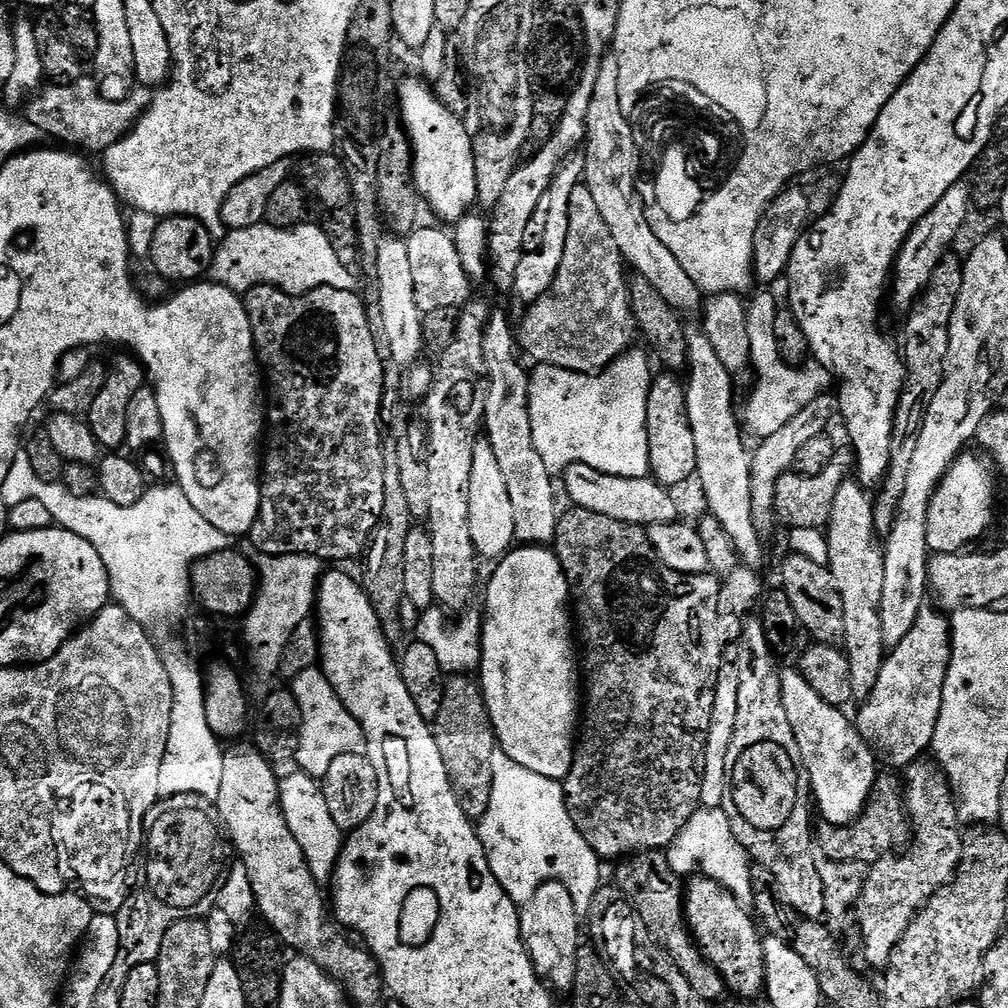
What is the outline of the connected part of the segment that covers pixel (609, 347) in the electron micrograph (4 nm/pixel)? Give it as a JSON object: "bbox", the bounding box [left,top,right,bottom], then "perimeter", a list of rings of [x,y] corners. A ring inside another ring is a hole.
{"bbox":[518,182,638,374],"perimeter":[[[581,182],[570,202],[570,234],[566,234],[566,254],[562,254],[562,266],[558,266],[558,274],[546,294],[542,294],[539,300],[531,301],[529,308],[532,309],[518,324],[518,344],[525,357],[528,355],[536,364],[595,374],[603,372],[633,347],[632,339],[637,339],[638,328],[634,323],[632,305],[626,302],[625,285],[623,288],[618,281],[612,280],[613,248],[610,229],[606,227],[606,221],[598,211],[590,190]]]}

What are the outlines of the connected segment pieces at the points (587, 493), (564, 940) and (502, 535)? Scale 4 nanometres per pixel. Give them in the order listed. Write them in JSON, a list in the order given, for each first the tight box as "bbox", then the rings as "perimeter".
[{"bbox":[563,464,680,526],"perimeter":[[[571,464],[563,469],[564,488],[571,503],[594,514],[606,514],[606,518],[618,518],[618,522],[630,522],[641,526],[653,524],[675,524],[680,512],[671,491],[652,478],[618,478],[594,470],[594,466]]]},{"bbox":[520,880,582,993],"perimeter":[[[557,880],[543,884],[534,898],[520,908],[520,933],[524,949],[528,951],[541,980],[557,993],[571,993],[574,986],[574,962],[582,943],[580,920],[582,924],[581,913],[576,911],[570,890],[566,890],[566,886]]]},{"bbox":[470,438,514,562],"perimeter":[[[487,438],[477,440],[474,446],[474,470],[470,470],[470,538],[474,538],[477,557],[484,556],[491,562],[501,559],[513,547],[514,506],[510,506],[510,494],[506,490],[506,478],[502,478],[502,469],[498,467],[498,458],[494,458],[494,450]]]}]

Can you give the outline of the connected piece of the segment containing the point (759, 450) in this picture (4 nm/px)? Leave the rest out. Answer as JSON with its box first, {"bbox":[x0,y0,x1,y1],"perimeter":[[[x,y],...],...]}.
{"bbox":[751,394,838,526],"perimeter":[[[825,394],[819,396],[814,402],[810,402],[810,406],[806,406],[802,410],[798,410],[798,414],[794,414],[794,418],[790,418],[790,422],[786,422],[786,426],[782,426],[782,430],[776,431],[775,434],[763,437],[759,441],[760,444],[751,453],[752,458],[752,516],[756,520],[757,525],[765,526],[771,520],[774,520],[776,510],[776,487],[778,482],[786,473],[793,471],[798,458],[798,450],[802,450],[802,446],[806,442],[810,442],[810,438],[818,438],[825,435],[829,431],[828,423],[838,416],[838,400],[835,395]]]}

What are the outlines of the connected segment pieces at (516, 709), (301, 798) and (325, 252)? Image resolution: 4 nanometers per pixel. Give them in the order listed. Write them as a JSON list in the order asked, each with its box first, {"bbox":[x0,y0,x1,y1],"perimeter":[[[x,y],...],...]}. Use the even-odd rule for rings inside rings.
[{"bbox":[478,546,578,782],"perimeter":[[[548,546],[513,547],[493,568],[496,569],[488,580],[488,601],[484,604],[488,613],[482,616],[478,683],[484,690],[496,742],[499,751],[518,762],[518,766],[534,770],[542,778],[562,782],[570,774],[572,754],[578,743],[578,648],[574,643],[568,579],[560,559]]]},{"bbox":[280,771,346,881],"perimeter":[[[302,771],[281,780],[280,809],[286,818],[286,826],[290,826],[290,834],[298,838],[298,846],[302,846],[302,854],[306,854],[306,862],[310,870],[316,875],[317,880],[327,881],[327,876],[329,879],[335,873],[346,836],[338,826],[338,822],[334,822],[330,814],[330,806],[326,806],[326,794],[321,781]]]},{"bbox":[210,222,356,294],"perimeter":[[[265,222],[258,226],[250,226],[246,230],[231,230],[219,241],[212,257],[210,276],[215,283],[230,291],[243,294],[259,284],[272,284],[275,288],[281,288],[284,292],[302,293],[315,288],[333,288],[334,290],[346,290],[356,292],[356,280],[353,269],[344,268],[342,262],[338,262],[338,254],[332,249],[332,242],[328,238],[327,231],[323,227],[315,228],[315,223],[303,224],[300,228],[273,228]]]}]

